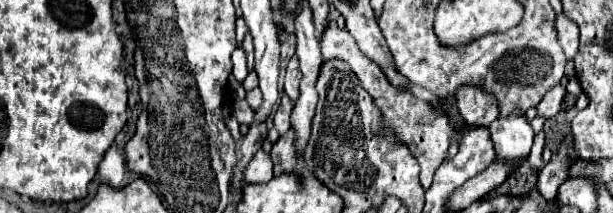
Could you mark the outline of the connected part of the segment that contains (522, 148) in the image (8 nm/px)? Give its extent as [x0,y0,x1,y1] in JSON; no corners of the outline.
[488,112,534,174]

